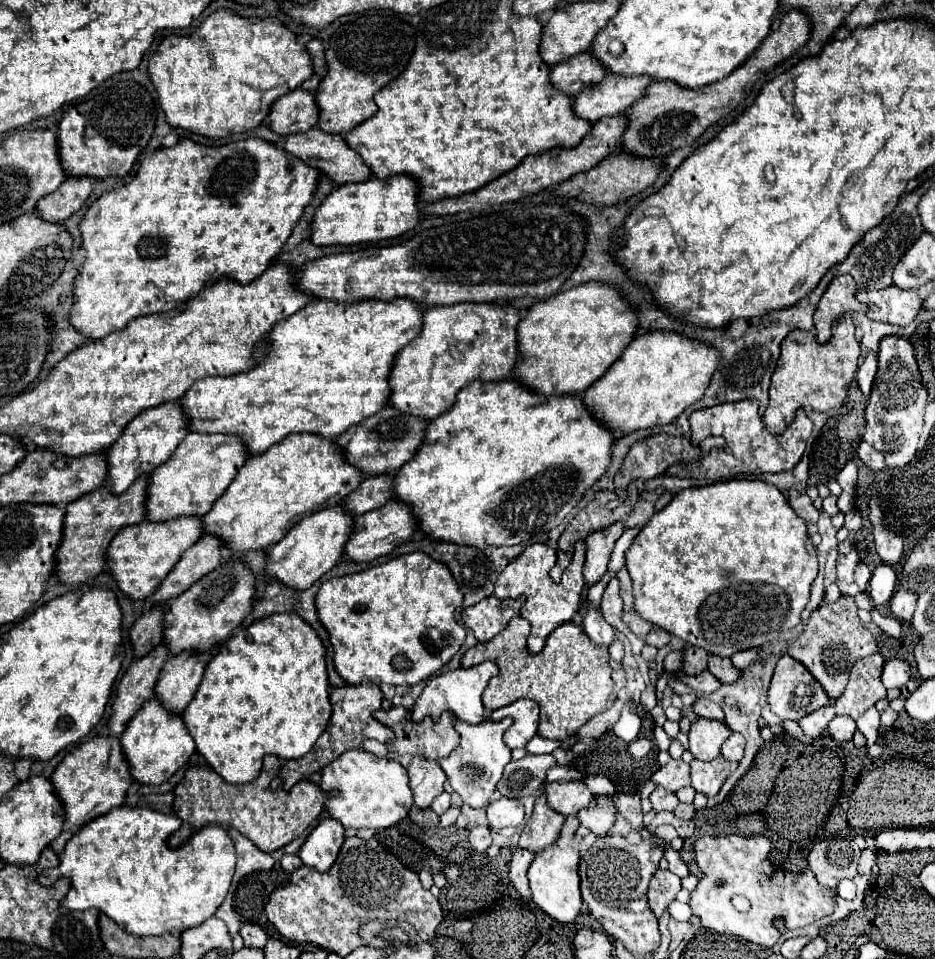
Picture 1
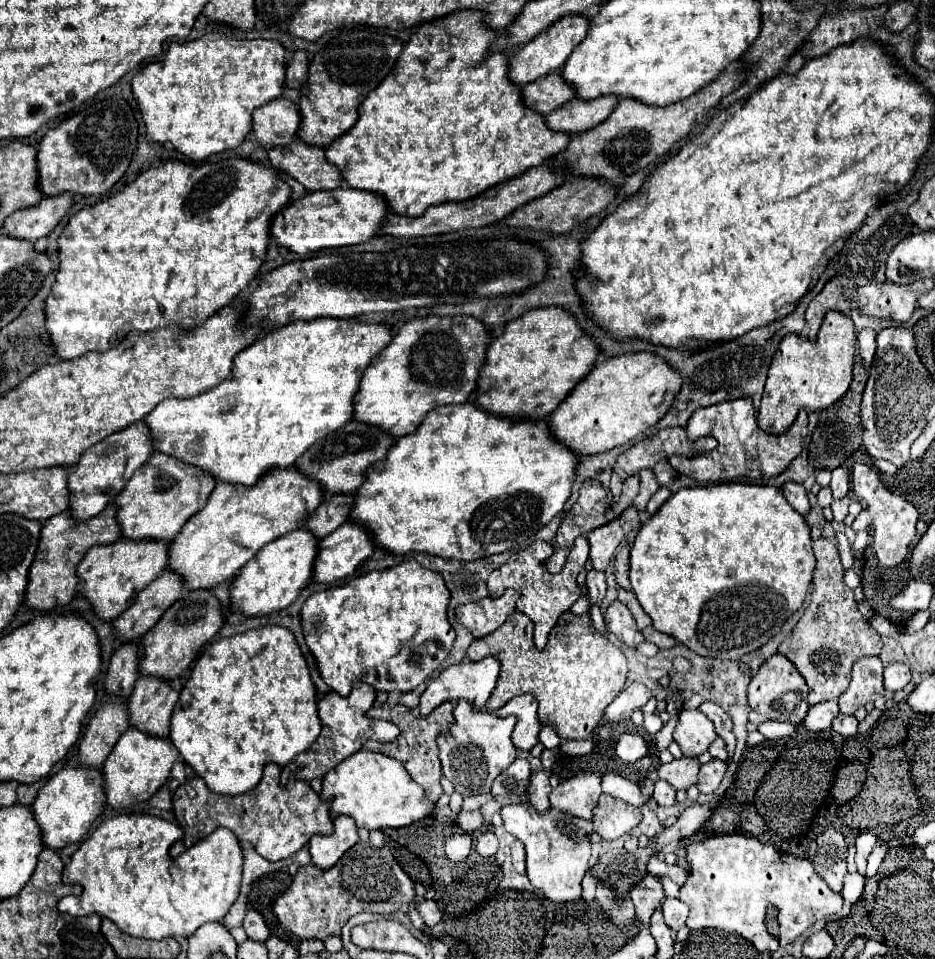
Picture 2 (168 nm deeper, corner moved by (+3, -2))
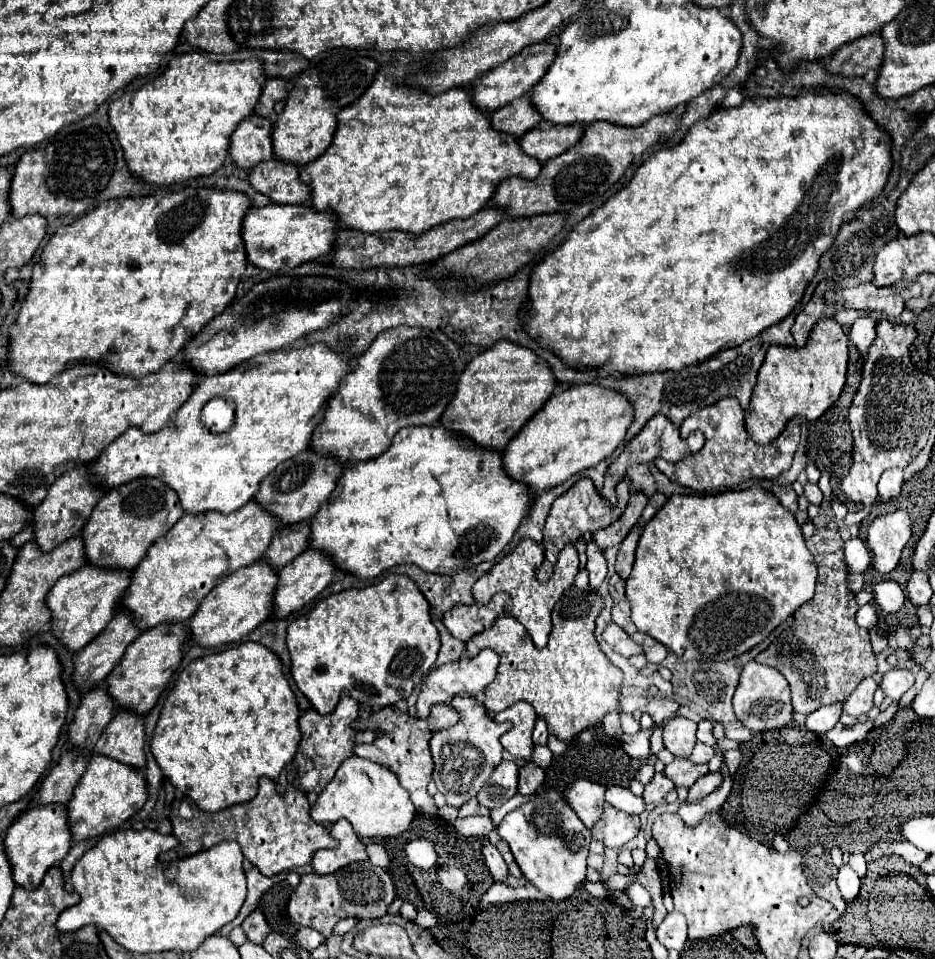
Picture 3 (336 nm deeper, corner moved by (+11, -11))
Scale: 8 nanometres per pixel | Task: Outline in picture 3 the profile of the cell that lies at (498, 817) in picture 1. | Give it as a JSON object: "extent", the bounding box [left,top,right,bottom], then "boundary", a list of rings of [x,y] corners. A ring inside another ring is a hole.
{"extent":[498,777,592,901],"boundary":[[[548,777],[538,789],[536,799],[530,799],[502,819],[498,833],[510,845],[524,877],[554,901],[568,899],[584,881],[588,845],[592,841],[590,829],[568,805],[562,791],[548,789]]]}

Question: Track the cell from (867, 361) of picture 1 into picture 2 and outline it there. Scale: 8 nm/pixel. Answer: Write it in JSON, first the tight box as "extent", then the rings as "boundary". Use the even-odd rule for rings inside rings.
{"extent":[858,330,876,368],"boundary":[[[866,330],[866,332],[858,332],[858,356],[862,358],[862,366],[870,368],[874,352],[876,352],[876,332]]]}

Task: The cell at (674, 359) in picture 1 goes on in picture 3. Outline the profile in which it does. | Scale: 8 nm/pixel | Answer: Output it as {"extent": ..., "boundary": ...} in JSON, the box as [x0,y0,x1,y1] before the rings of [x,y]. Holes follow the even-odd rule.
{"extent":[502,385,632,493],"boundary":[[[574,385],[566,391],[554,393],[544,403],[540,413],[536,413],[536,417],[532,417],[532,421],[528,421],[528,425],[524,425],[524,429],[520,429],[520,433],[506,445],[502,453],[502,469],[512,481],[520,481],[532,493],[540,493],[548,487],[562,485],[572,475],[586,471],[610,457],[616,451],[618,443],[624,439],[630,423],[632,405],[624,395],[610,389],[600,389],[598,385]]]}

